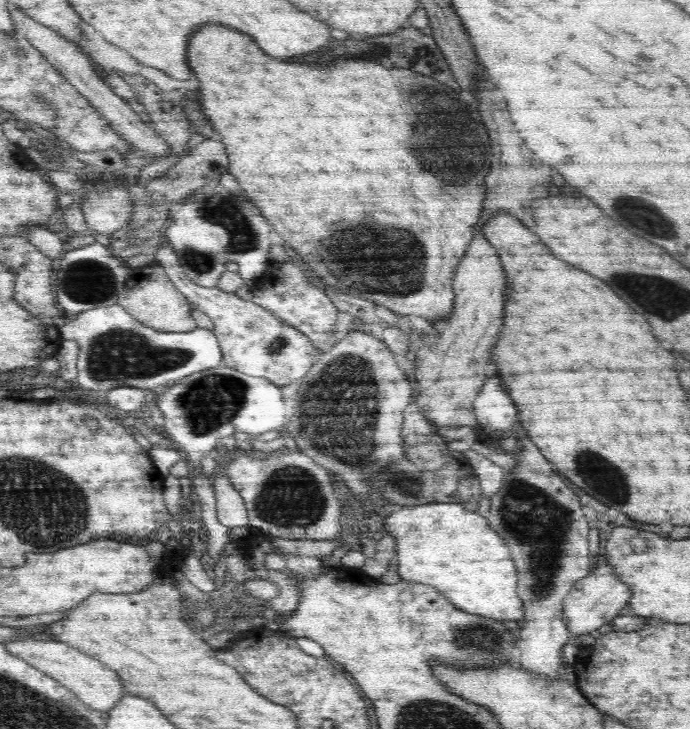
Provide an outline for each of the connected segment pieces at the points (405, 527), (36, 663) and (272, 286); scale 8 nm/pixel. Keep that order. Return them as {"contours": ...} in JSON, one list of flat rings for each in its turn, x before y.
{"contours":[[[458,503,406,506,387,516,385,530,396,537,401,580,434,587,456,609,468,614,497,621,523,618,525,609,517,593,516,566,486,516,470,512]],[[46,636,45,640,40,638,16,638,12,642,2,643,12,653,38,670,45,672,48,676,58,681,61,686,72,691,84,704,97,711,109,711,116,706,116,702,126,693,121,679,114,671,110,670,106,665,102,664,98,659,92,658,88,654,84,654,68,643,58,641,56,638]],[[278,241,270,248,270,264,268,270,258,278,258,282,251,287,253,301,258,306,276,314,288,325,300,330,302,334,312,341,314,347,320,350,322,343,335,338,337,331,336,318,338,309,330,302,330,298,321,288,314,288,314,284,306,280,306,272,302,268,302,260,286,248,286,244]]]}

